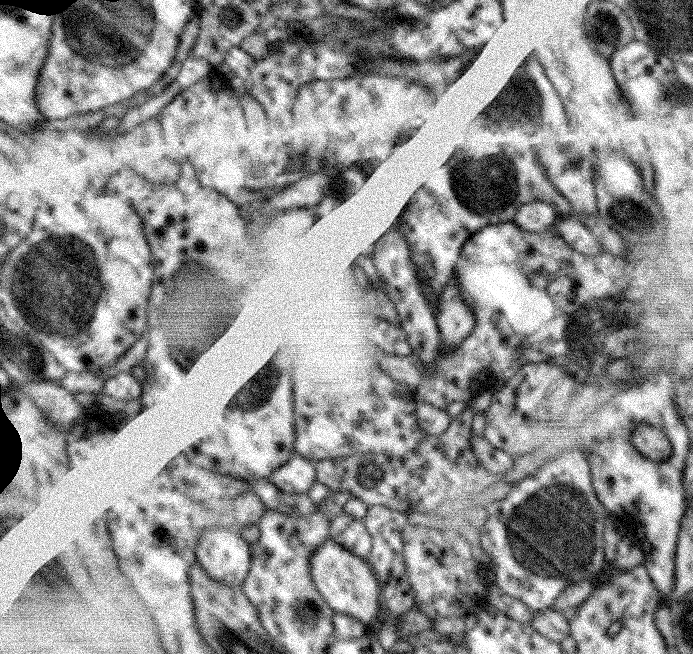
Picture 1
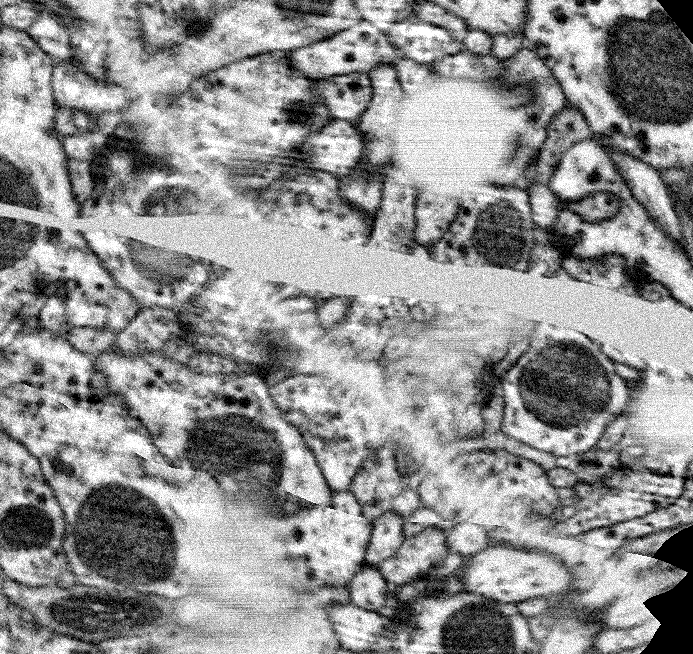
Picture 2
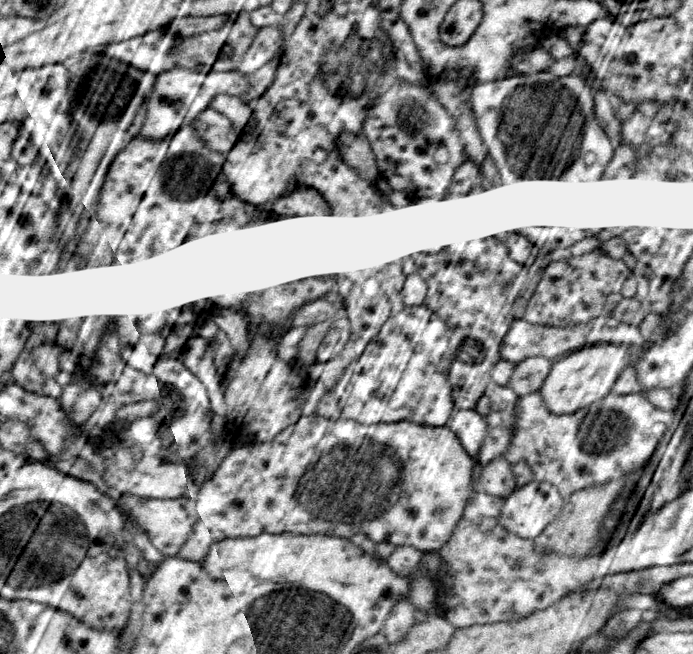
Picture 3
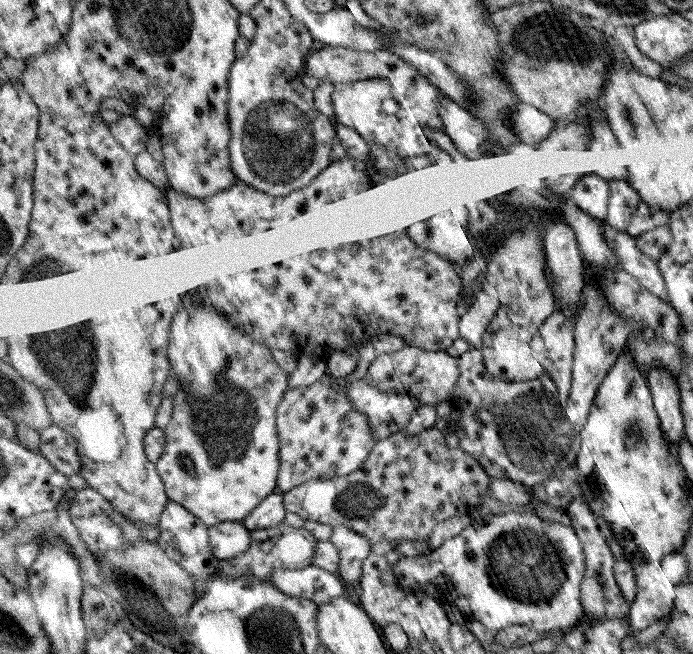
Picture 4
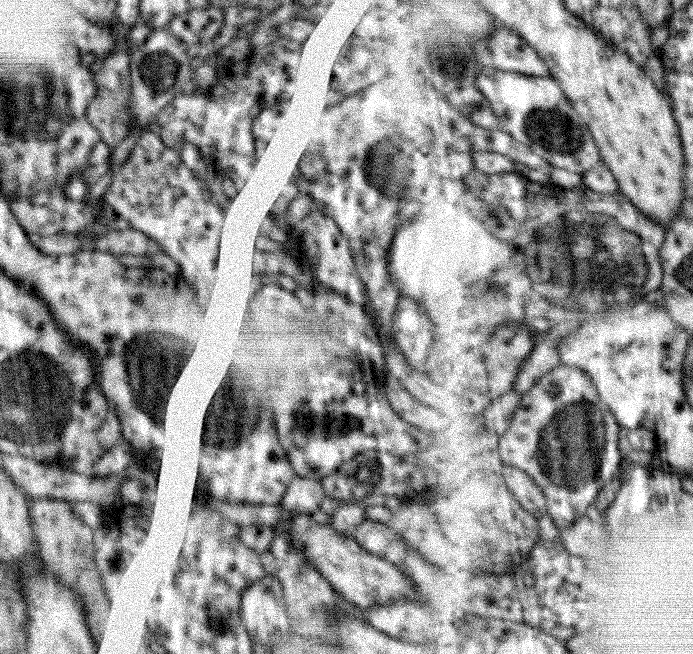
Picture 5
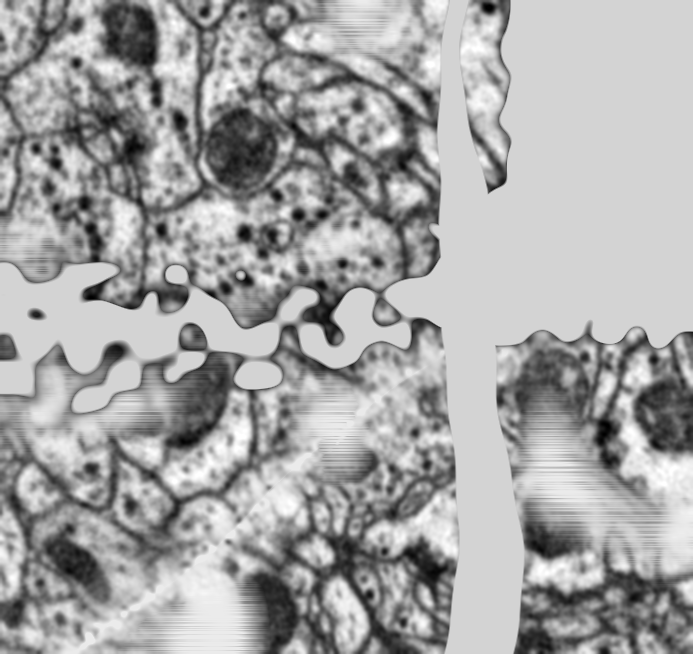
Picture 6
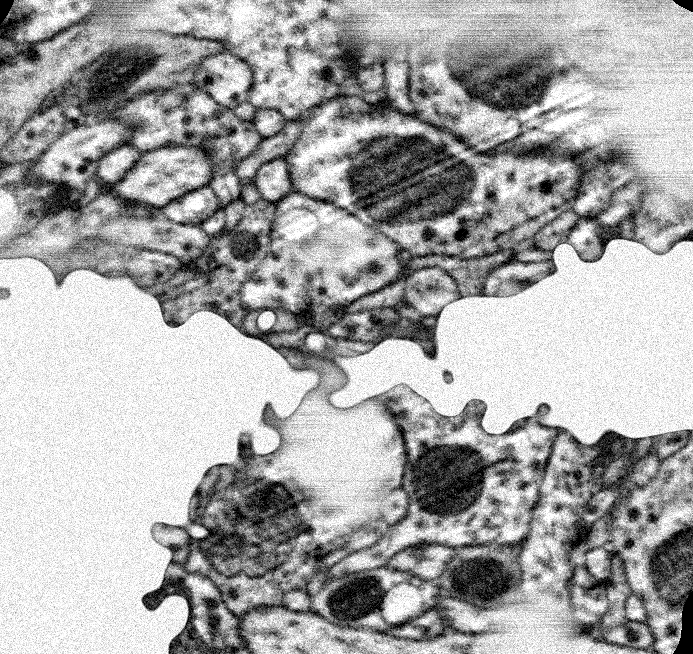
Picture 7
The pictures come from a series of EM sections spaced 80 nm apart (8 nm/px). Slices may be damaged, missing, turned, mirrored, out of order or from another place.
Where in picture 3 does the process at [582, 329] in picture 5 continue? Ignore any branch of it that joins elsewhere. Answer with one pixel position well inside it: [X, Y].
[512, 20]

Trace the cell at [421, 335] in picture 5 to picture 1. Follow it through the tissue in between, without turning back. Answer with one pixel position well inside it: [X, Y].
[457, 320]

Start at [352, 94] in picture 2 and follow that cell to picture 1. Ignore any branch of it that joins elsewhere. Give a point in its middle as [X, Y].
[539, 217]

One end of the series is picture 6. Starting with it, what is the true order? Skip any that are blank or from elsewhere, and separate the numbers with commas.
6, 4, 2, 3, 1, 7, 5

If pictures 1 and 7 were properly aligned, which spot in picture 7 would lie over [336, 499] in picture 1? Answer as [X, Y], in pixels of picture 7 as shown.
[231, 208]

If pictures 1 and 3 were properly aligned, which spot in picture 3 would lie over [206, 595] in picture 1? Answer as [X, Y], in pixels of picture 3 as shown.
[576, 531]

